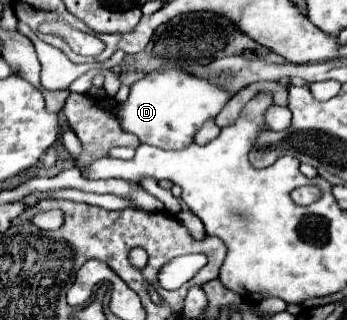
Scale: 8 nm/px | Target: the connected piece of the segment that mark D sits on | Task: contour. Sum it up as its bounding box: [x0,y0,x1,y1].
[115,70,231,150]

